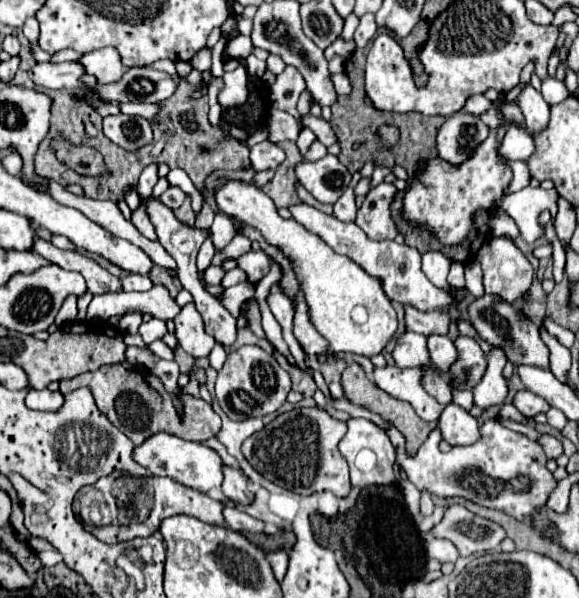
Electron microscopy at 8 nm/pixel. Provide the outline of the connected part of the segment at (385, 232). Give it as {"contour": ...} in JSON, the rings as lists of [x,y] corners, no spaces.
{"contour":[[[379,183],[369,191],[365,197],[355,223],[367,233],[373,241],[383,239],[395,239],[397,237],[397,225],[391,217],[391,203],[397,195],[397,187],[393,183]]]}

